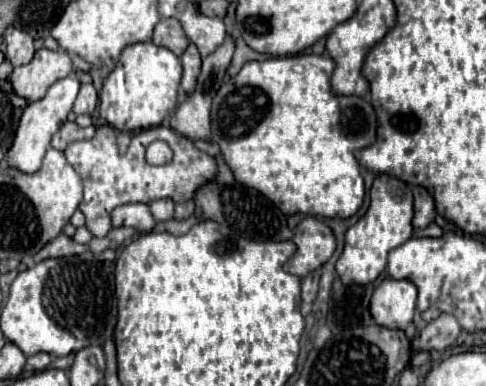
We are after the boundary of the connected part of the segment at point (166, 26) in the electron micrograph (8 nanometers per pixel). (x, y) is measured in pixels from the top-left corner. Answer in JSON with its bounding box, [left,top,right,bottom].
[154,18,190,56]

